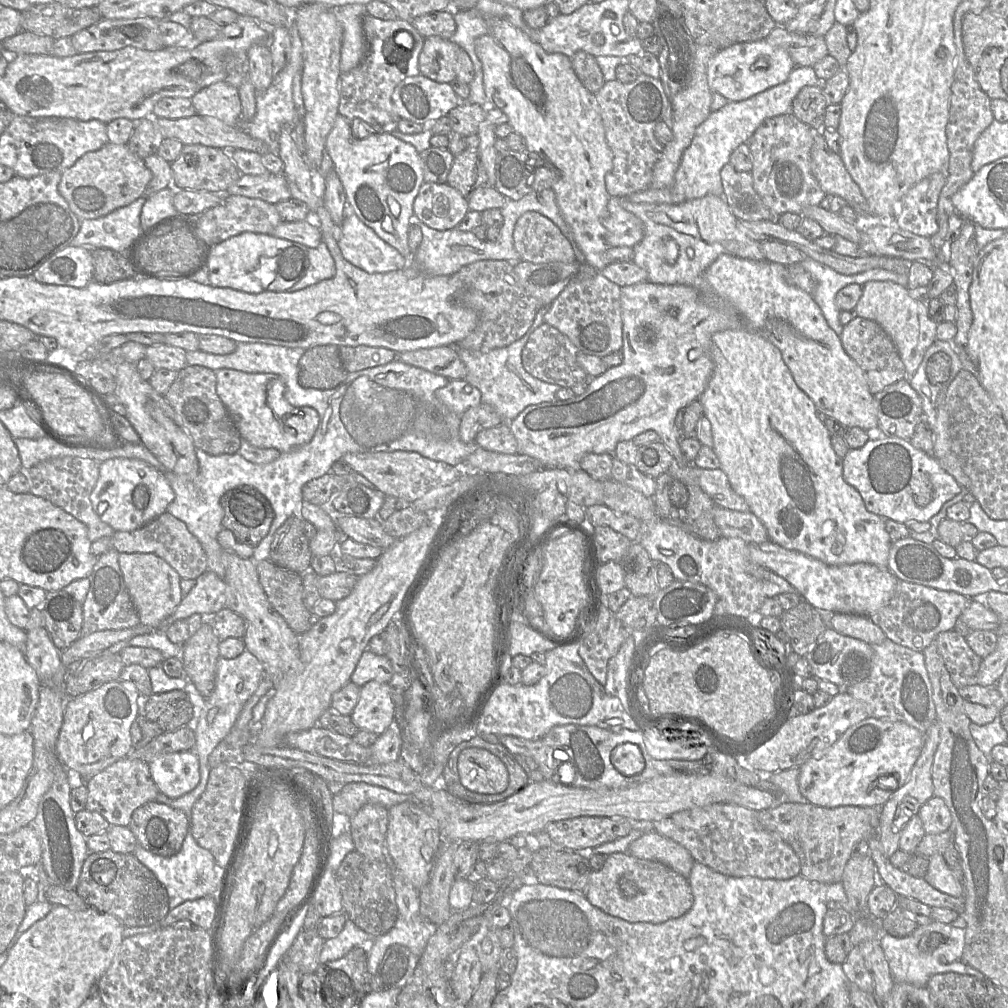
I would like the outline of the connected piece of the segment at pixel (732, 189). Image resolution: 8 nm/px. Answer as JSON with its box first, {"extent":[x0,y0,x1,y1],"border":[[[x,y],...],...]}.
{"extent":[720,163,776,222],"border":[[[728,163],[721,169],[720,175],[723,197],[738,220],[751,222],[776,219],[755,191],[751,172],[738,172]]]}

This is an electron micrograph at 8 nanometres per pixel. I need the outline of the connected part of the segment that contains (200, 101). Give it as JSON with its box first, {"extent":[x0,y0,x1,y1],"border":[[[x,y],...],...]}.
{"extent":[191,81,242,126],"border":[[[226,81],[203,88],[191,101],[201,116],[217,118],[230,126],[238,126],[241,122],[242,107],[238,89]]]}

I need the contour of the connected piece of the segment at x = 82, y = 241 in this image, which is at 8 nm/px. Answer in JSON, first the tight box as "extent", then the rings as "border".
{"extent":[71,196,146,253],"border":[[[141,196],[103,217],[81,220],[79,232],[71,246],[104,248],[123,253],[131,241],[143,231],[140,214],[145,201],[146,196]]]}

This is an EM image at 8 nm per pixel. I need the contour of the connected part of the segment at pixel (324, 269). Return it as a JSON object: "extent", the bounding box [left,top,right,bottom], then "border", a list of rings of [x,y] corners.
{"extent":[286,241,335,292],"border":[[[323,241],[316,248],[308,248],[308,259],[305,275],[286,292],[295,292],[335,276],[335,261]]]}

